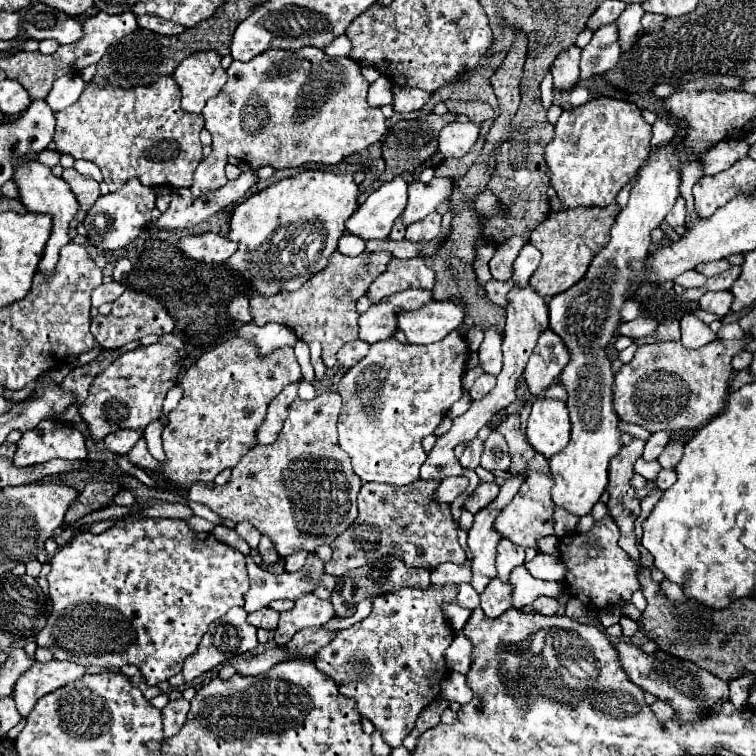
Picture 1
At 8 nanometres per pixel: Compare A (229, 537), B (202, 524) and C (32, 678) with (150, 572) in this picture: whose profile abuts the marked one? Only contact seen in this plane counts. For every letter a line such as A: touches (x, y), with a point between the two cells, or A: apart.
A: touches (227, 544)
B: touches (195, 529)
C: touches (70, 662)

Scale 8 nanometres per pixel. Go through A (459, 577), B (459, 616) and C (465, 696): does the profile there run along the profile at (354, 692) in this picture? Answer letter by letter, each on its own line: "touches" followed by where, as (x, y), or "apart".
A: touches (444, 583)
B: touches (445, 614)
C: touches (440, 683)

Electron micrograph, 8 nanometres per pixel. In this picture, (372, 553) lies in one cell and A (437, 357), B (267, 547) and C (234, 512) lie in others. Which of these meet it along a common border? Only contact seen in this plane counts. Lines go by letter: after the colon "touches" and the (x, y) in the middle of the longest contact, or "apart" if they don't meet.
A: touches (391, 484)
B: apart
C: touches (354, 519)

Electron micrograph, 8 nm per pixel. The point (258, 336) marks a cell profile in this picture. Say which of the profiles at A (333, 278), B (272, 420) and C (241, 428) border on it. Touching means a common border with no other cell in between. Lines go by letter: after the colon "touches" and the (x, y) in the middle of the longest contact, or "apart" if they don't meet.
A: touches (278, 323)
B: apart
C: touches (256, 345)

